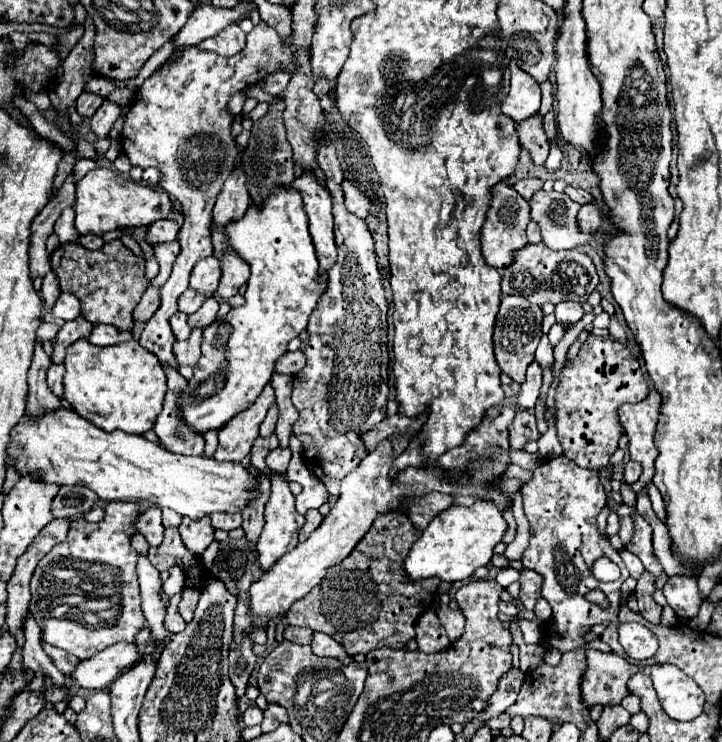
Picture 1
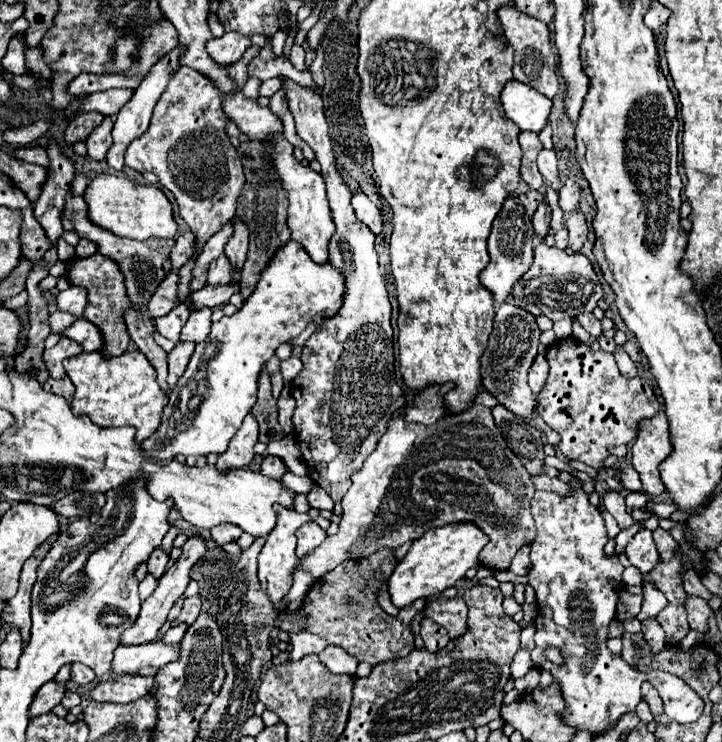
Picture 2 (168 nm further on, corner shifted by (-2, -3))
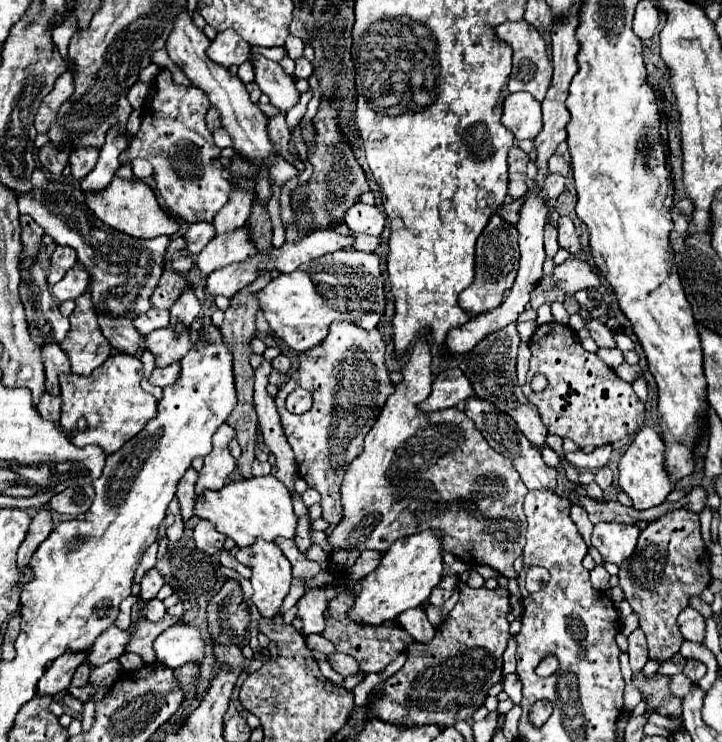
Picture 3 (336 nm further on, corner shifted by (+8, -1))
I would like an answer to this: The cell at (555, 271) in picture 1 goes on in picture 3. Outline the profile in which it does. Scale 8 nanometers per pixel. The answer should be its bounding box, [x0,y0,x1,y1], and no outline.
[529,256,601,310]

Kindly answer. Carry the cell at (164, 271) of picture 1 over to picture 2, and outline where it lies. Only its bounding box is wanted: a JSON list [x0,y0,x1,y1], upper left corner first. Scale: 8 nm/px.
[171,232,195,268]

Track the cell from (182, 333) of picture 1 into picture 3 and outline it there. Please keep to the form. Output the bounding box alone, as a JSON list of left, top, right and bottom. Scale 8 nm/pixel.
[133,308,169,336]

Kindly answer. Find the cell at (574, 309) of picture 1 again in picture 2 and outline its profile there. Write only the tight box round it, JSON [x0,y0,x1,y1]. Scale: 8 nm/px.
[577,314,603,338]

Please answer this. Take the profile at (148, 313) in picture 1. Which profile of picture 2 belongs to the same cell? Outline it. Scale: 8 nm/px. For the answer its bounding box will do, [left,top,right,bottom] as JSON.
[149,272,179,318]

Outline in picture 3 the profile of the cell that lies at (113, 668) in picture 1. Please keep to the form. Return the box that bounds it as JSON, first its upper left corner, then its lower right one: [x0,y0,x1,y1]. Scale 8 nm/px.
[153,624,205,668]

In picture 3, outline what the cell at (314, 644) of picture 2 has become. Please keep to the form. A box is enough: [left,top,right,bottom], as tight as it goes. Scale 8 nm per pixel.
[307,634,335,654]

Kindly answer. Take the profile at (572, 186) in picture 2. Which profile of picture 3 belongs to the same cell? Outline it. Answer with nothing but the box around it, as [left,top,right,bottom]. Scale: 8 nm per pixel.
[549,144,571,176]

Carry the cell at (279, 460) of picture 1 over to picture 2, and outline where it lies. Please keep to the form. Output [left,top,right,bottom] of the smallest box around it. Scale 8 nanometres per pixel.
[261,456,287,480]

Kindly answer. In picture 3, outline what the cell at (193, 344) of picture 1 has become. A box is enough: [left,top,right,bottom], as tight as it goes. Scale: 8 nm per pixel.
[149,362,181,388]

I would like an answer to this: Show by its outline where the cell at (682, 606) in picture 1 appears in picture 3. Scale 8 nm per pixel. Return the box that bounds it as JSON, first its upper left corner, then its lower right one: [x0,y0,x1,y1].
[677,606,705,642]

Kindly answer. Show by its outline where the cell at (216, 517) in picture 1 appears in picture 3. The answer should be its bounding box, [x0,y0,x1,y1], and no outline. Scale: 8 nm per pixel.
[195,520,225,554]

